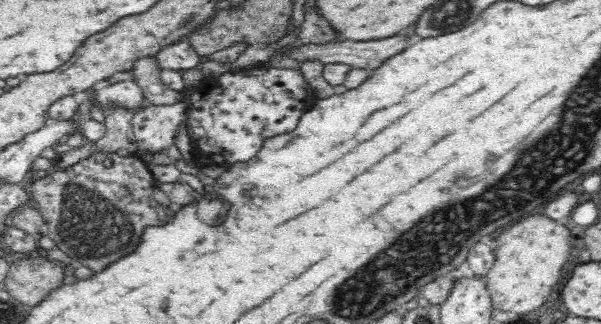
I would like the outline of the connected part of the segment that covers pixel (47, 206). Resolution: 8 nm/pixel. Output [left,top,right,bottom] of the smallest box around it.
[31,154,168,273]

